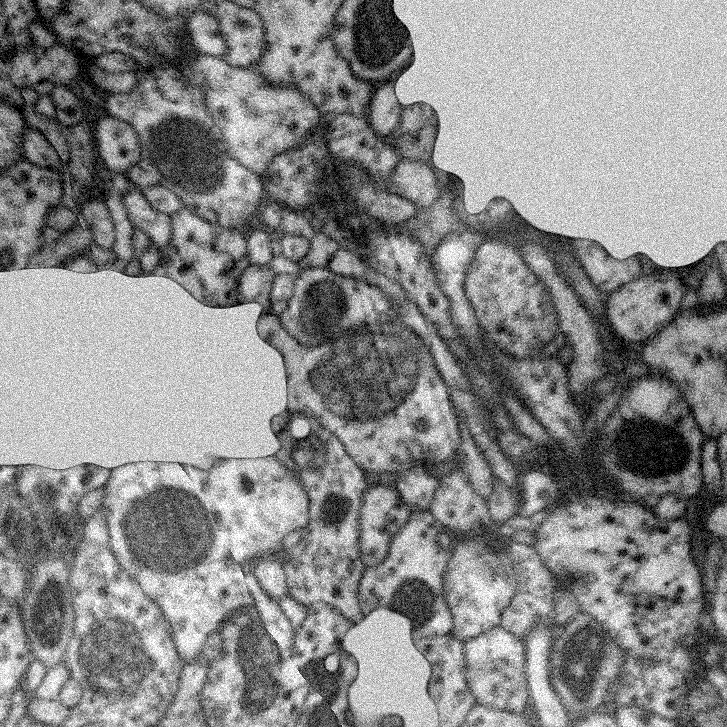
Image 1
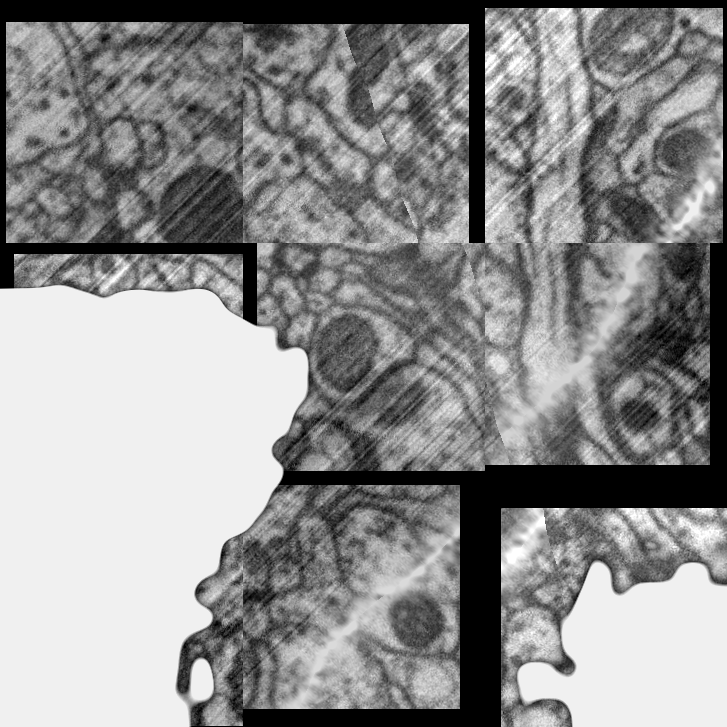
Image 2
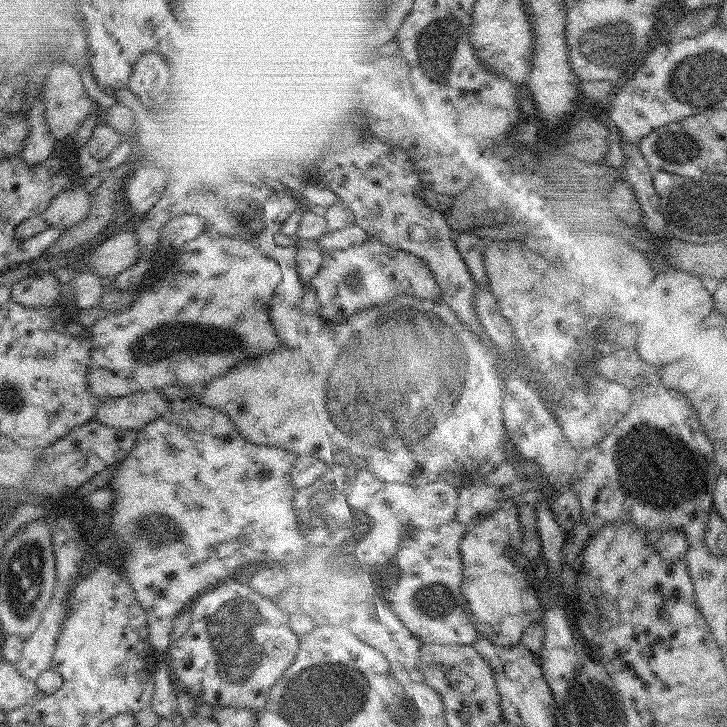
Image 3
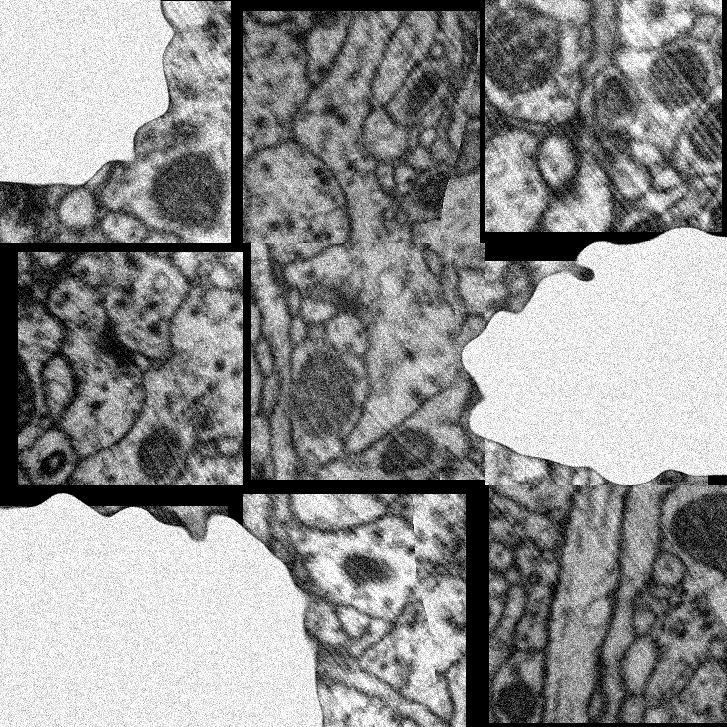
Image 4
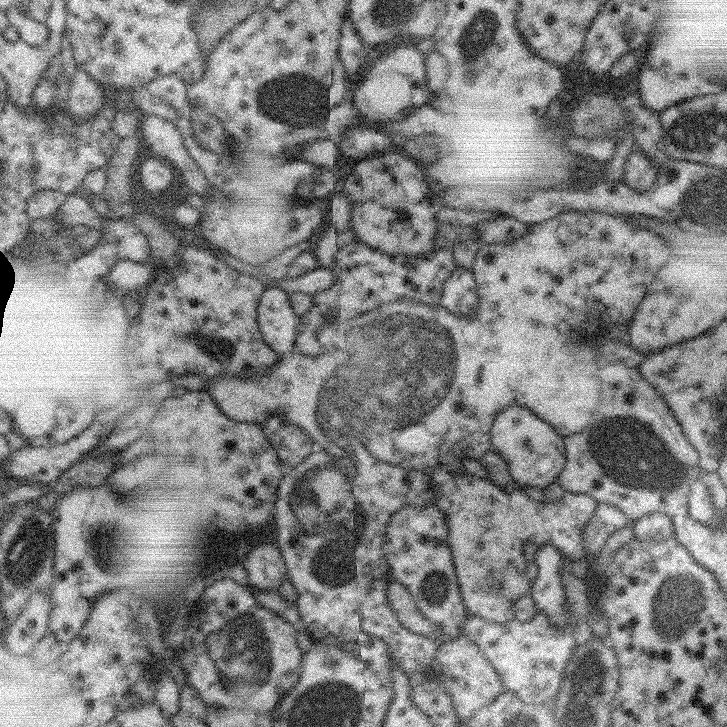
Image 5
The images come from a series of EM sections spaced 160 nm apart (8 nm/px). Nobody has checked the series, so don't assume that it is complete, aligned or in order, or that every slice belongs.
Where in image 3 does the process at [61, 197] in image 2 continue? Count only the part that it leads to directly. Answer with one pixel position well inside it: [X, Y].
[38, 148]

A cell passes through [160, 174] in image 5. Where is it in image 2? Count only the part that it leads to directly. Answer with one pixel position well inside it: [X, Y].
[131, 207]

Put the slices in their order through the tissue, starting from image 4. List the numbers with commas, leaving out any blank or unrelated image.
4, 2, 1, 3, 5

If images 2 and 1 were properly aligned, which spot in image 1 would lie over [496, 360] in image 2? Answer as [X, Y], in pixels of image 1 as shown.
[510, 372]

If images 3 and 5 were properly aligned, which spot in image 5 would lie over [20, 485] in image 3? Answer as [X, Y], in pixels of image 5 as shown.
[23, 487]

